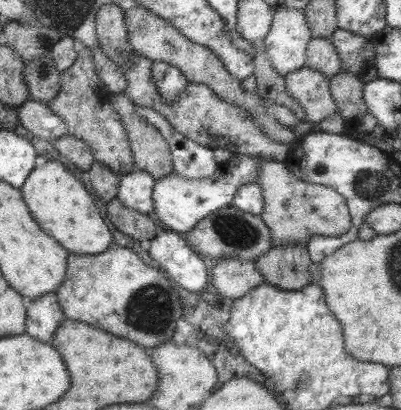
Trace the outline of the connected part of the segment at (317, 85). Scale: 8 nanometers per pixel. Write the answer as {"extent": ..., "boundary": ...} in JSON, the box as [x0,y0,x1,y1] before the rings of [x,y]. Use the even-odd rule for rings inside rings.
{"extent":[283,68,337,122],"boundary":[[[299,68],[283,77],[285,90],[306,114],[306,121],[318,122],[336,115],[337,109],[329,91],[329,78],[310,70]]]}

